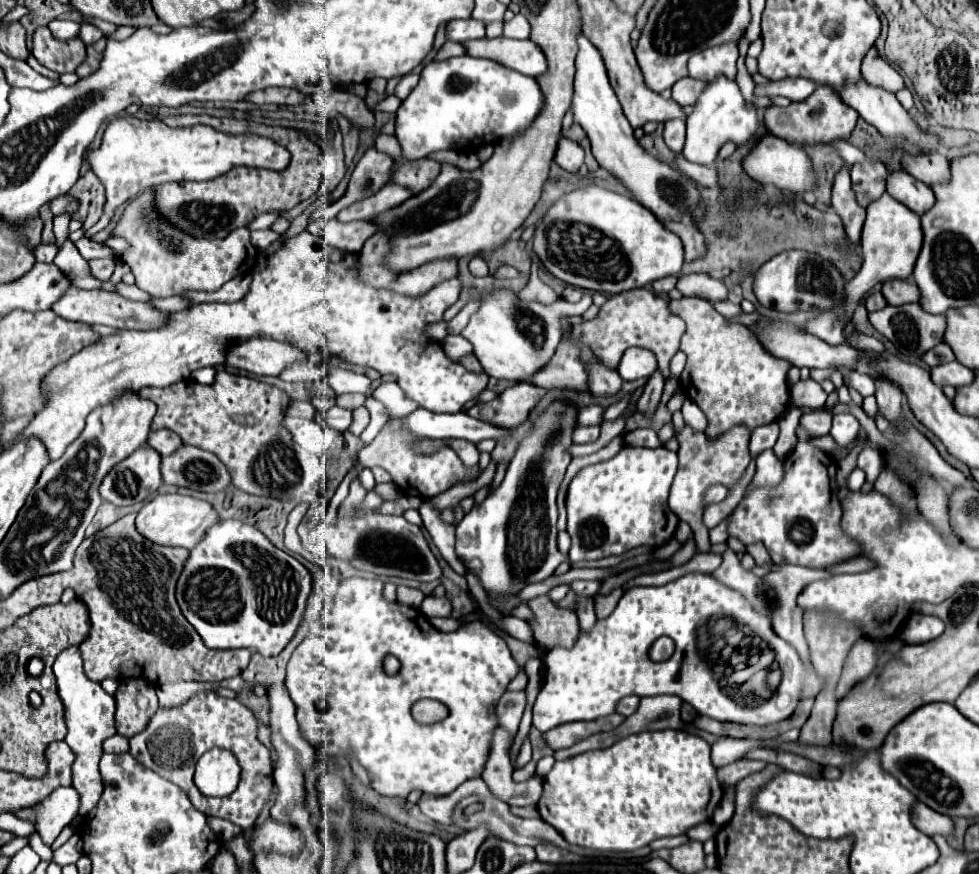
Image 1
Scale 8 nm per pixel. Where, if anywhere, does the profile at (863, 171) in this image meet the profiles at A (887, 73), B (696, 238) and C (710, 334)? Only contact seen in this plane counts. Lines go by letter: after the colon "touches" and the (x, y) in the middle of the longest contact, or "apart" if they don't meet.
A: apart
B: apart
C: apart

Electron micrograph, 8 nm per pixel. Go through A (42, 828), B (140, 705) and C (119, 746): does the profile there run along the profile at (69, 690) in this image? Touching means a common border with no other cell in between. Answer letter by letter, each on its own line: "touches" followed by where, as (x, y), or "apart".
A: touches (78, 799)
B: touches (114, 713)
C: touches (105, 739)

